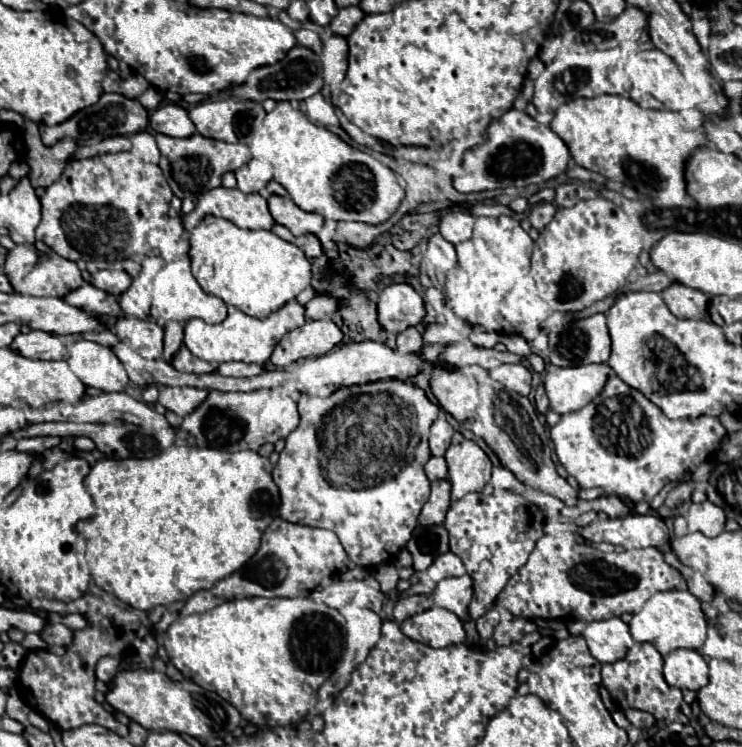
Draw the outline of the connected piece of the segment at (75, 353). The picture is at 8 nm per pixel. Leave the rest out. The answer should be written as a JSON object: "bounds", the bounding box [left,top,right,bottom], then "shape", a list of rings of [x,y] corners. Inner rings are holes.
{"bounds":[62,339,128,391],"shape":[[[86,339],[76,343],[66,343],[66,341],[62,343],[64,343],[66,363],[86,387],[94,387],[100,391],[126,389],[128,375],[112,349]]]}

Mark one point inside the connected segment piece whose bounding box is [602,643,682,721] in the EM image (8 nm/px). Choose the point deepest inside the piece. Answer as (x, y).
(636, 681)

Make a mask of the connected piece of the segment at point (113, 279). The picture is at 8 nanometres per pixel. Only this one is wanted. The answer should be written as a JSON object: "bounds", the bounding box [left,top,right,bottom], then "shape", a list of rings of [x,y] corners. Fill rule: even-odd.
{"bounds":[92,271,132,295],"shape":[[[98,271],[92,275],[92,285],[112,293],[112,295],[122,295],[132,283],[132,277],[126,271]]]}

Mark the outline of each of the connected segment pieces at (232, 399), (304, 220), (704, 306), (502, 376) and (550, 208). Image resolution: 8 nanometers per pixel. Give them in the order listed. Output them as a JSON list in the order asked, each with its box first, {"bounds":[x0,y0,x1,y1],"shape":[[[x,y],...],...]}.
[{"bounds":[182,391,298,451],"shape":[[[210,391],[206,401],[200,403],[190,415],[182,419],[182,429],[198,439],[198,445],[222,451],[252,449],[258,451],[264,443],[276,443],[298,427],[296,401],[290,397],[270,397],[266,391],[250,393],[222,393]]]},{"bounds":[268,195,324,237],"shape":[[[270,195],[268,197],[268,209],[270,215],[274,217],[274,221],[278,225],[284,225],[294,237],[298,235],[318,235],[324,227],[324,217],[318,213],[306,213],[302,209],[298,209],[288,197],[278,197],[278,195]]]},{"bounds":[662,283,708,319],"shape":[[[674,283],[662,293],[672,315],[680,319],[704,319],[708,315],[708,297],[698,289]]]},{"bounds":[488,363,530,395],"shape":[[[502,363],[488,371],[490,377],[502,383],[508,391],[528,395],[530,393],[530,369],[522,363]]]},{"bounds":[530,203,556,231],"shape":[[[548,203],[534,205],[534,207],[532,207],[532,213],[530,213],[530,223],[532,223],[532,227],[540,231],[542,227],[546,227],[546,225],[552,221],[554,213],[556,213],[556,205],[548,205]]]}]

